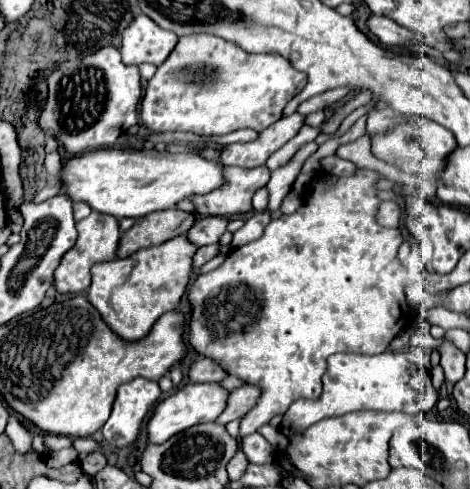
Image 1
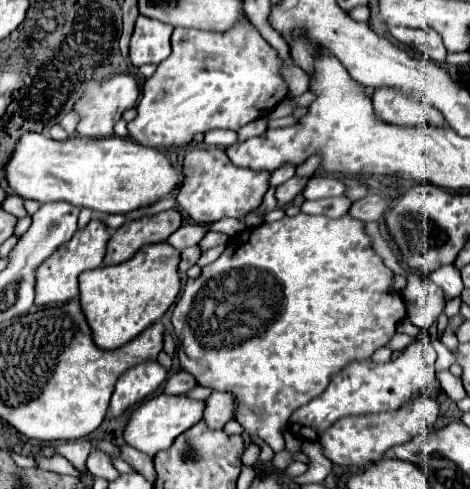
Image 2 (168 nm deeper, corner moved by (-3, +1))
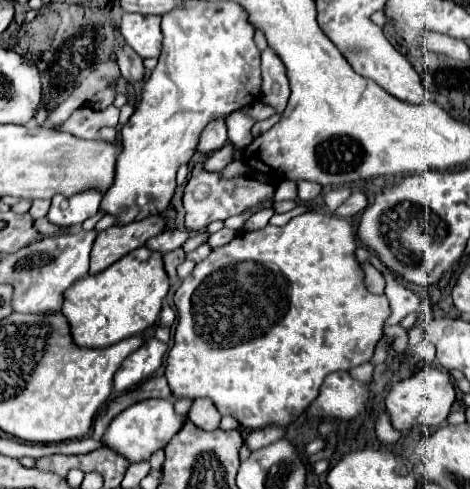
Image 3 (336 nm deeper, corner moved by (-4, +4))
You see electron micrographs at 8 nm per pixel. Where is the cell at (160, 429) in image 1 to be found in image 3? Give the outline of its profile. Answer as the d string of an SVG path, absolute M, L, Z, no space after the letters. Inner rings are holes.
M142 400L138 404L132 404L126 408L126 412L120 412L112 424L108 426L102 442L110 448L126 456L130 462L150 460L150 456L158 450L164 450L166 444L178 434L178 430L184 426L186 416L178 414L174 410L174 404L170 400Z

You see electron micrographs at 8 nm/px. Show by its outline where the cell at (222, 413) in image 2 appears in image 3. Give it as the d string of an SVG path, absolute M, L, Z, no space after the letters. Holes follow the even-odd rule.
M196 398L188 412L188 418L202 430L216 430L222 414L218 412L210 398Z

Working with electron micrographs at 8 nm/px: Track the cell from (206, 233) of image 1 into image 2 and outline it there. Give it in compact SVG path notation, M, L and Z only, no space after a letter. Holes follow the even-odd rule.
M183 225L181 229L177 229L173 235L169 235L167 243L179 251L191 247L191 245L197 245L203 235L209 231L209 227L205 225Z

